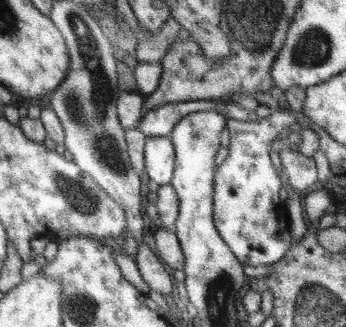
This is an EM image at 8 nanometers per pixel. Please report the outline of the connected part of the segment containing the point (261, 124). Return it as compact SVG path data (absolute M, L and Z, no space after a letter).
M272 109L270 116L253 121L239 121L228 119L226 126L230 132L229 154L214 176L213 218L219 236L233 251L243 266L267 266L279 262L288 248L292 245L292 236L288 229L287 201L281 198L280 190L285 184L281 175L271 163L269 152L273 149L273 142L279 138L283 128L293 126L302 121L301 115L285 109Z

